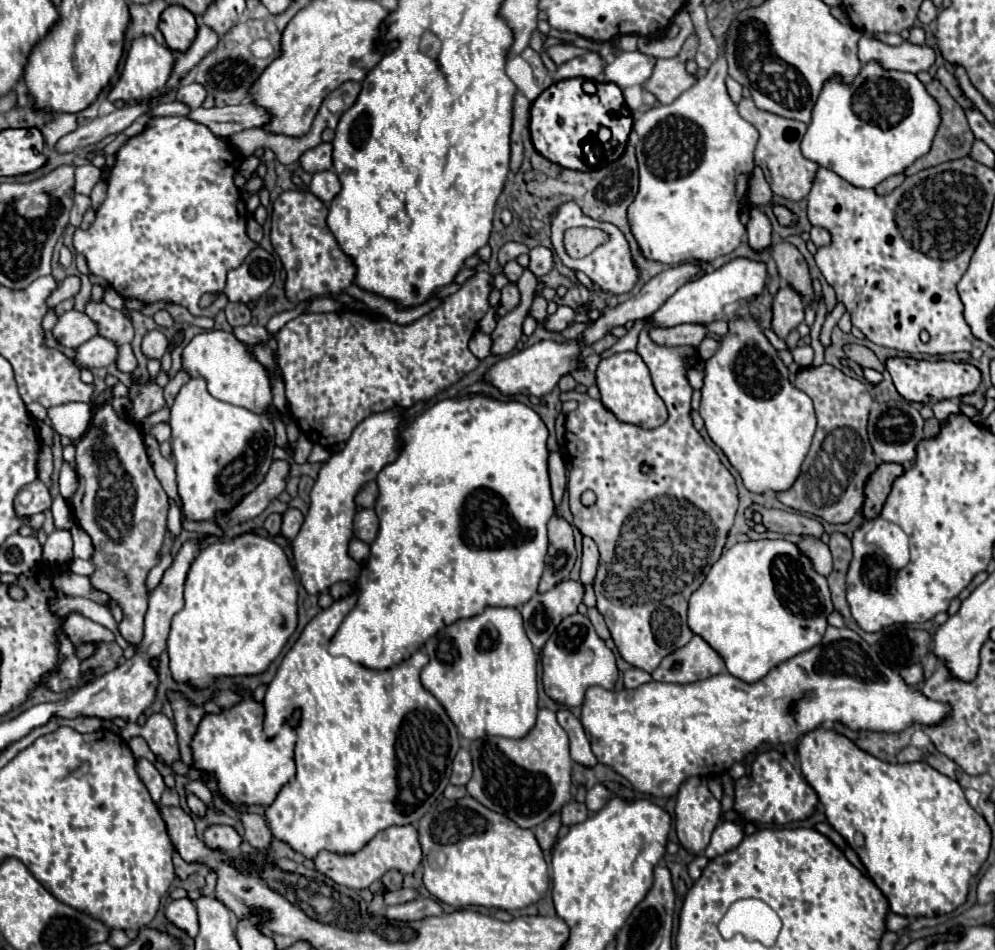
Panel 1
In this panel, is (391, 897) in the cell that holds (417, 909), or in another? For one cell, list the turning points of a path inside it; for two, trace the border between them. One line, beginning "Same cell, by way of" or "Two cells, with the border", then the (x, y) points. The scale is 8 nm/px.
Two cells, with the border (385, 905), (393, 906), (398, 904), (405, 904), (406, 902), (411, 902), (412, 900), (415, 900), (416, 898), (419, 898), (421, 896)

